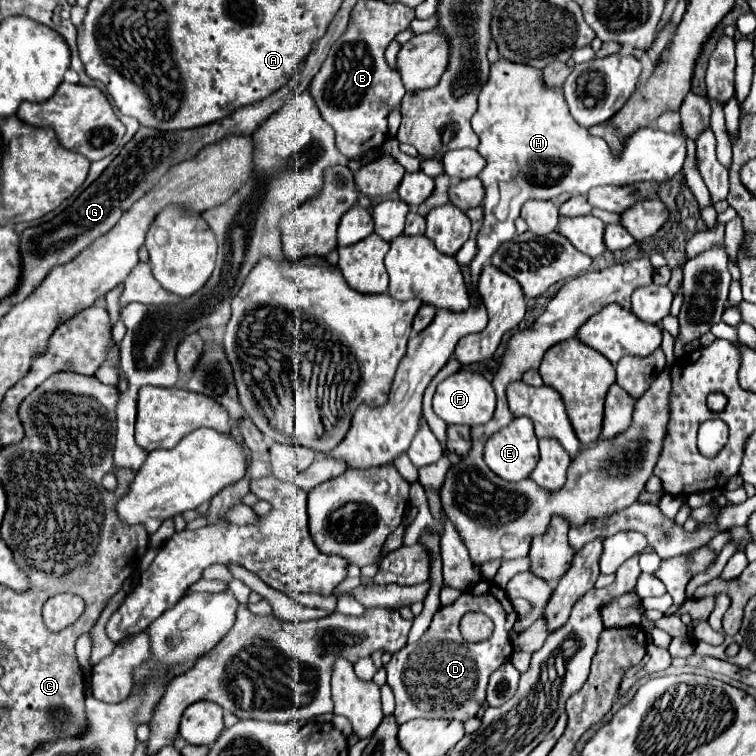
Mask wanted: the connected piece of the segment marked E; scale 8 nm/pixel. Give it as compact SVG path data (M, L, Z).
M516 417L508 427L492 435L484 447L484 461L498 477L504 477L506 481L522 481L530 477L538 463L538 437L534 435L532 421L528 417Z

